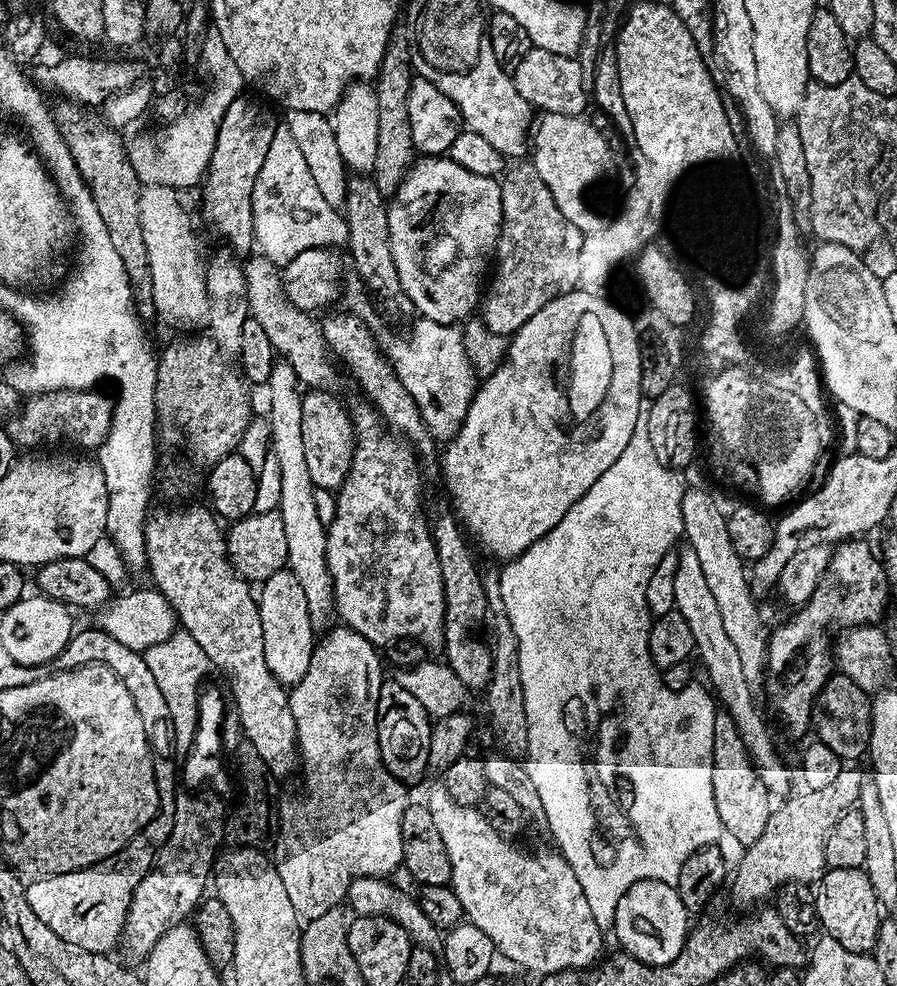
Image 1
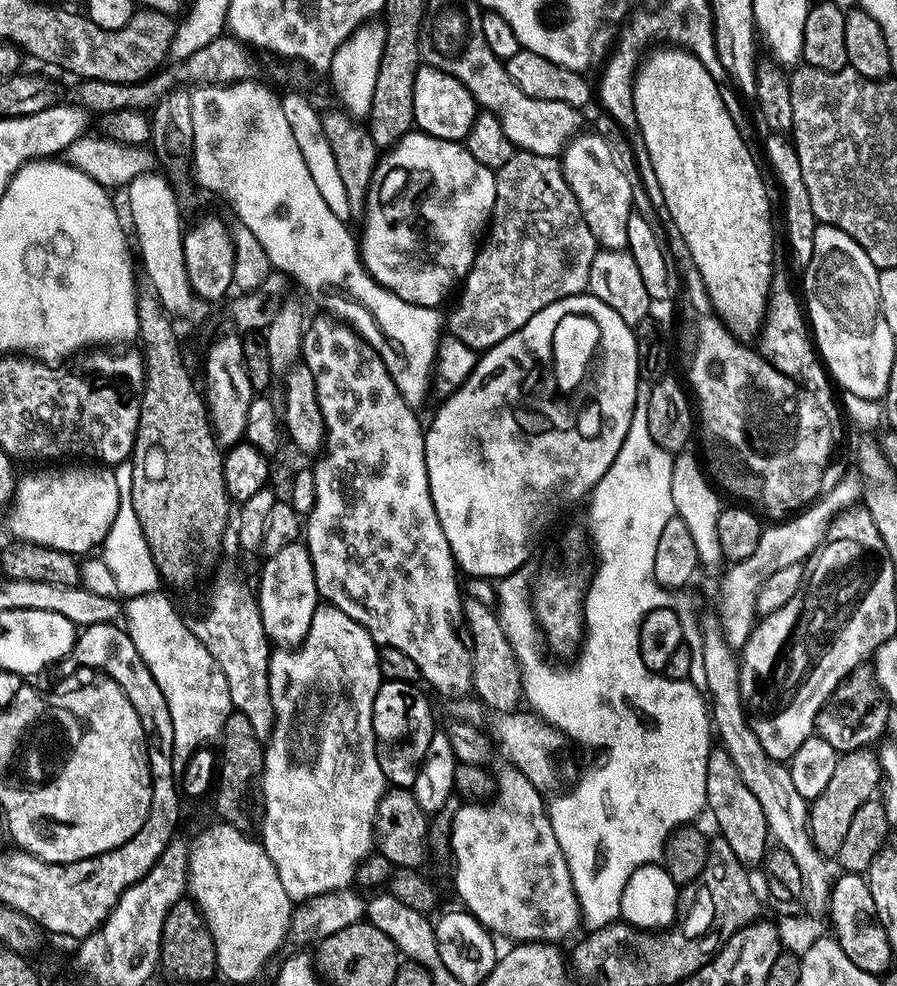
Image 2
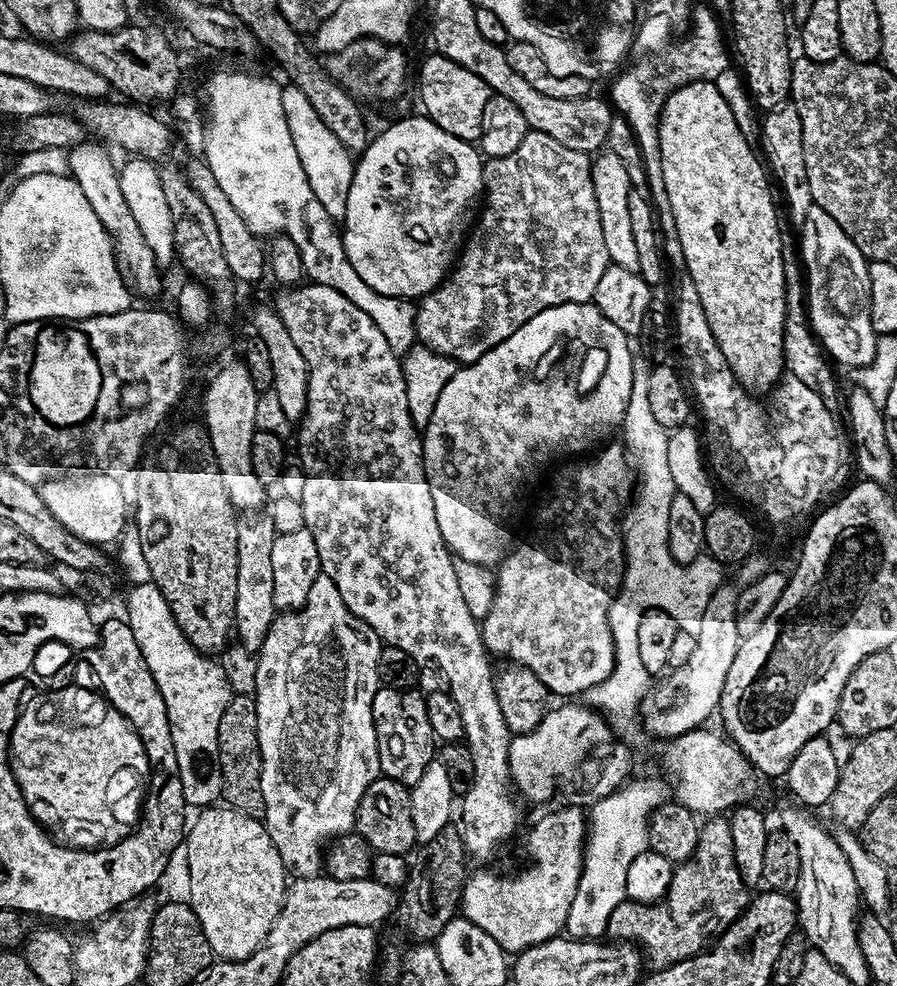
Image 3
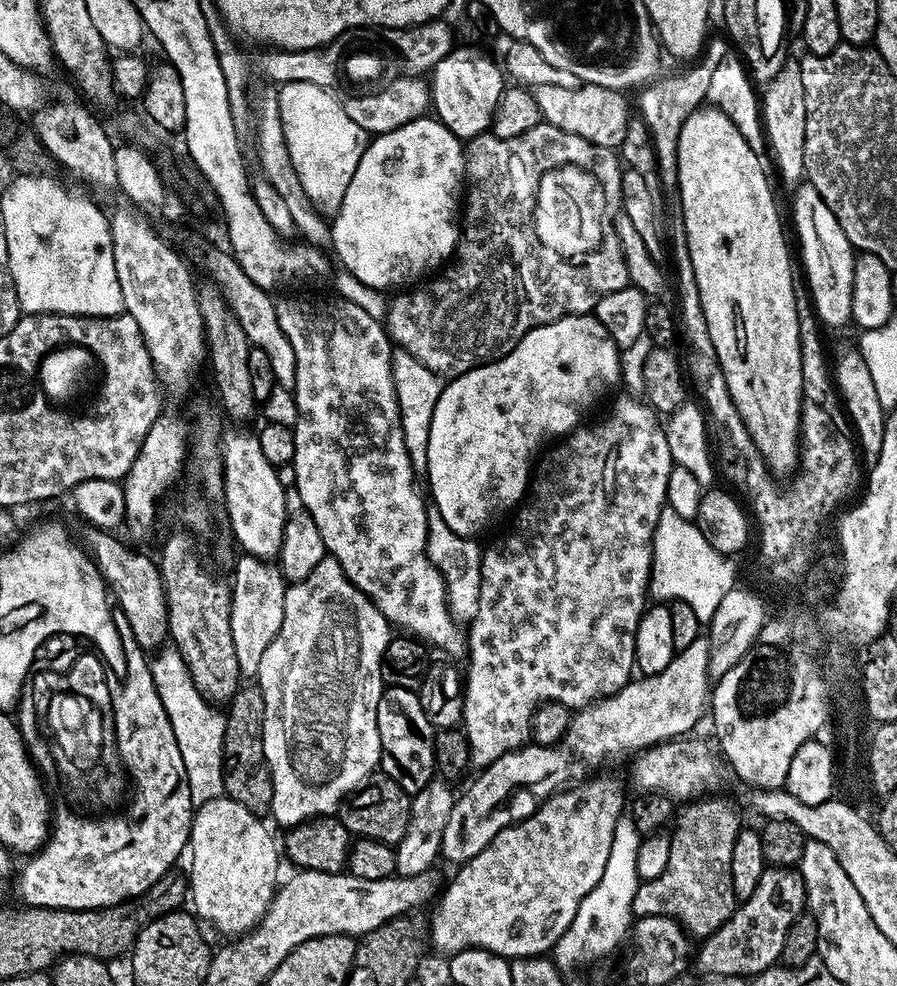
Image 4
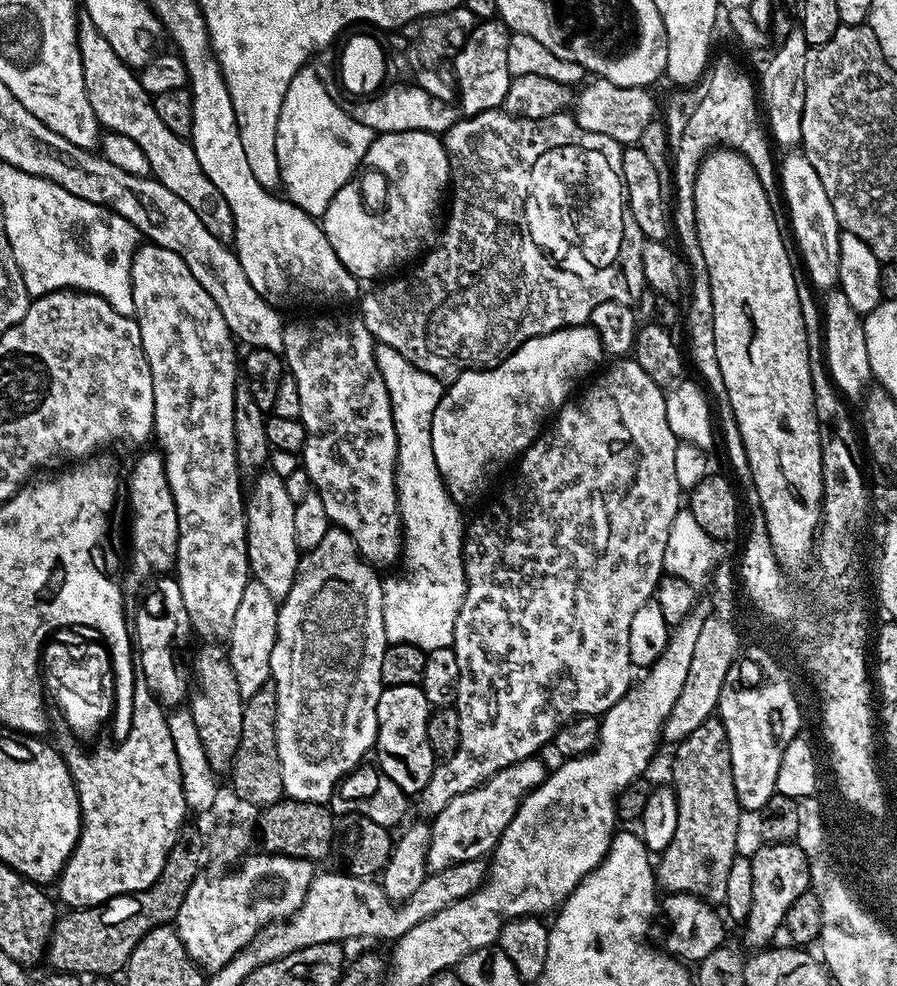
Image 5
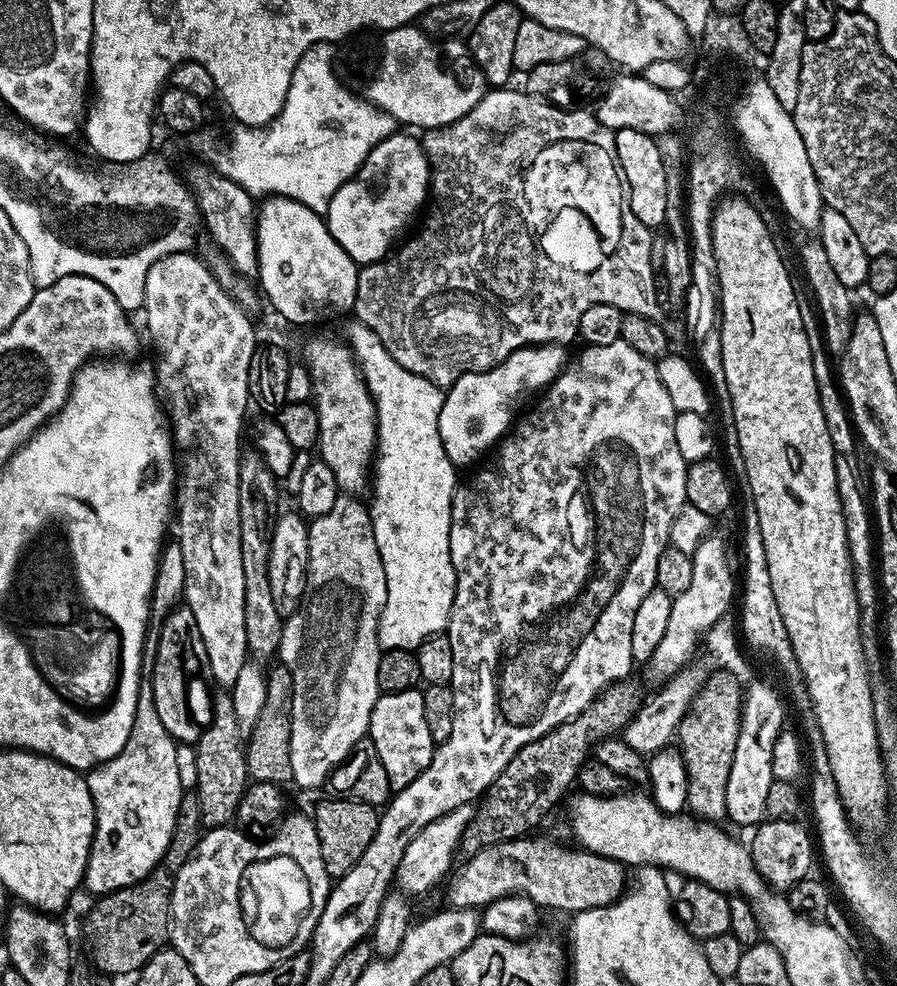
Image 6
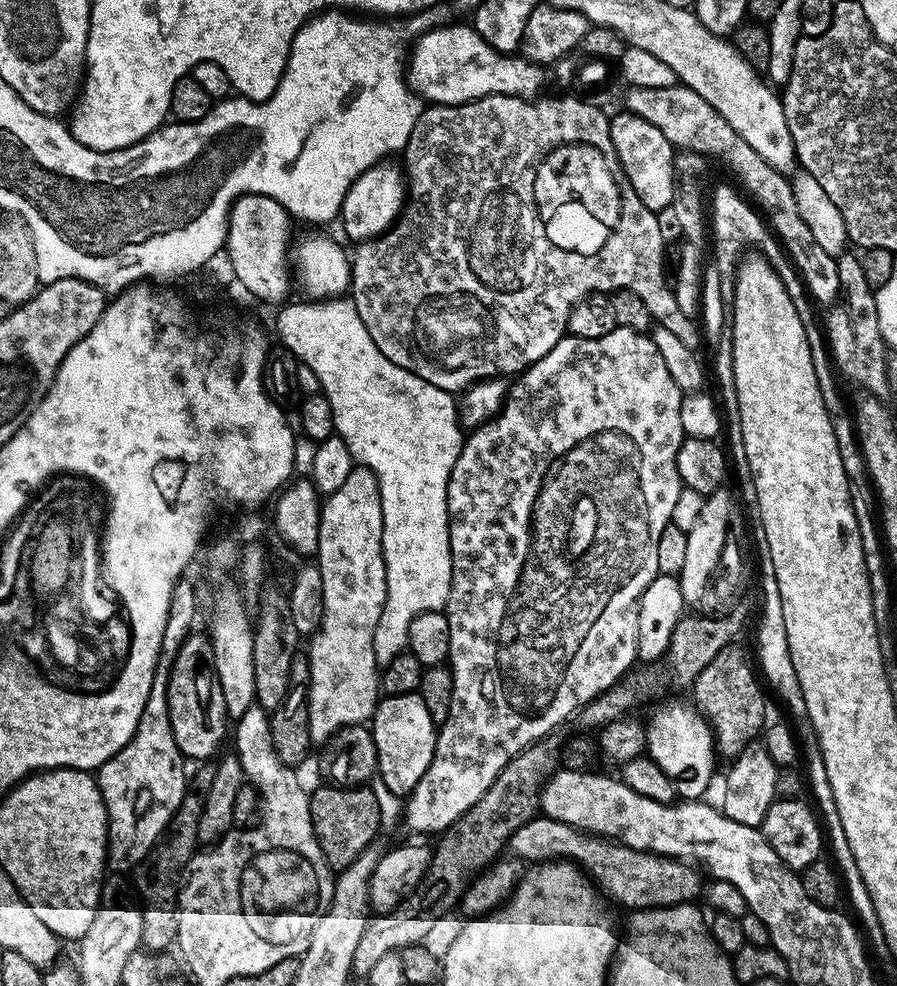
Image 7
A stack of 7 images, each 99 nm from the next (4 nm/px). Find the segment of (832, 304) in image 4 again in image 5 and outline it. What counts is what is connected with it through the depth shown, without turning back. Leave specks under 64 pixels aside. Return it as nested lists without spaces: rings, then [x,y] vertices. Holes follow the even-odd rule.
[[[792,150],[785,156],[788,157],[778,164],[780,190],[788,217],[792,220],[792,232],[796,235],[799,255],[804,261],[805,268],[808,269],[808,279],[817,289],[835,289],[840,279],[838,242],[842,229],[836,220],[834,206],[830,206],[830,198],[826,198],[826,190],[822,187],[822,178],[818,178],[818,170],[810,166],[803,151]]]

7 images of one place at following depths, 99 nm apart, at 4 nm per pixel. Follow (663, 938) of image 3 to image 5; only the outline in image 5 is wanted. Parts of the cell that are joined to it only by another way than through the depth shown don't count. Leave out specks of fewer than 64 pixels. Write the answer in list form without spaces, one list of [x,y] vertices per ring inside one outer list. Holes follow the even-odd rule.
[[[713,718],[702,722],[698,730],[694,730],[685,740],[675,745],[674,752],[676,761],[672,764],[671,783],[674,785],[678,802],[678,826],[674,830],[674,838],[670,838],[670,846],[666,846],[659,853],[660,864],[658,860],[654,875],[665,893],[694,894],[713,906],[720,906],[726,898],[726,878],[730,874],[730,866],[738,855],[736,839],[740,836],[740,816],[742,817],[738,794],[734,790],[730,742],[720,719]]]

